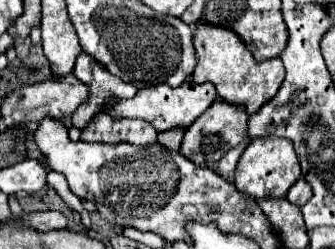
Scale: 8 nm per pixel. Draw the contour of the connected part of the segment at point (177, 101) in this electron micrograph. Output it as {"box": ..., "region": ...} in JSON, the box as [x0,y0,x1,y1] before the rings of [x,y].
{"box":[101,80,217,132],"region":[[[185,80],[185,84],[171,88],[169,84],[157,84],[157,86],[149,86],[139,90],[133,98],[127,100],[115,100],[111,104],[101,106],[101,112],[109,114],[115,120],[121,118],[141,118],[145,122],[149,122],[157,132],[165,132],[177,126],[189,126],[193,124],[217,98],[217,92],[213,88],[211,82],[203,82],[203,84],[195,84],[191,80]]]}

